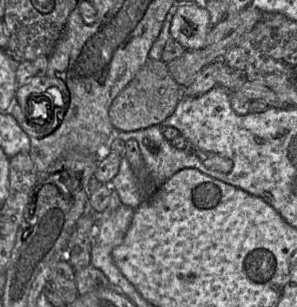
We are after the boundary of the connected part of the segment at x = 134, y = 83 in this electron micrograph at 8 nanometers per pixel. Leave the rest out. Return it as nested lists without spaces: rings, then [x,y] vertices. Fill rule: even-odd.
[[[148,59],[112,102],[109,108],[109,119],[113,127],[122,132],[161,125],[174,112],[182,96],[182,87],[169,73],[167,64],[163,60]]]

